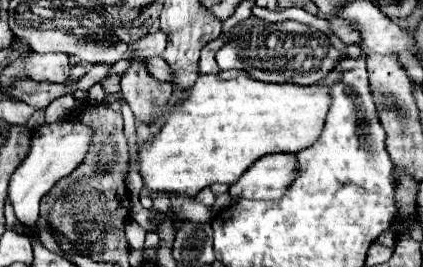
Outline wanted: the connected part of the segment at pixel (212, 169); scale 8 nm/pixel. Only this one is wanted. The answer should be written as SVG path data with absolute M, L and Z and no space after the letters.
M198 75L196 83L188 89L184 89L186 93L186 99L178 101L178 103L166 103L166 105L158 105L154 103L154 109L152 109L152 117L154 121L156 119L164 119L164 125L162 125L162 131L158 131L152 139L148 141L138 141L138 155L136 155L136 171L140 173L144 185L148 191L158 191L158 193L174 193L174 195L186 195L186 197L194 197L200 189L204 187L210 187L212 183L234 183L238 181L238 177L262 155L268 155L268 153L296 153L298 149L306 149L306 145L312 145L316 139L318 139L318 133L322 133L322 125L324 125L324 119L326 119L326 113L328 113L328 107L330 107L330 95L326 93L326 89L318 87L318 85L308 85L308 87L302 87L302 85L292 85L292 83L264 83L264 81L256 81L252 77L246 77L246 75L240 75L232 81L220 81L216 75Z

